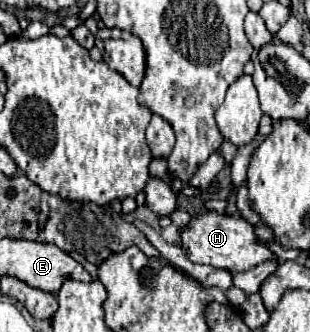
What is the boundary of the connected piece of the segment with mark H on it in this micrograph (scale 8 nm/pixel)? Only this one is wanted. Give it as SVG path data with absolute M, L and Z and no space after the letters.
M204 210L196 216L192 216L190 226L180 230L180 246L186 254L186 258L194 264L208 264L214 268L224 268L230 274L238 274L244 270L250 270L264 260L274 258L274 254L258 244L258 238L254 236L252 224L248 224L244 218L218 214L216 210Z

